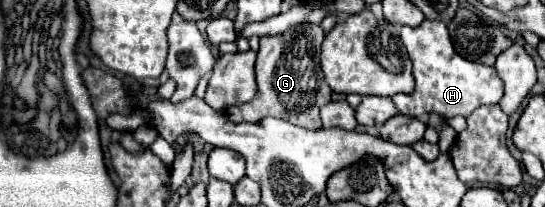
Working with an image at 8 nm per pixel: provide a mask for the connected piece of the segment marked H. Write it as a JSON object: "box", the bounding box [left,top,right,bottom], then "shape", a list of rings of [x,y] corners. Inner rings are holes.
{"box":[392,20,504,118],"shape":[[[424,20],[420,26],[400,28],[400,40],[406,46],[406,52],[414,64],[416,90],[414,94],[396,94],[392,102],[398,112],[406,116],[422,116],[422,114],[438,114],[442,118],[468,116],[478,106],[498,104],[504,92],[504,82],[498,78],[492,66],[476,64],[462,58],[450,40],[450,32],[442,20]]]}

